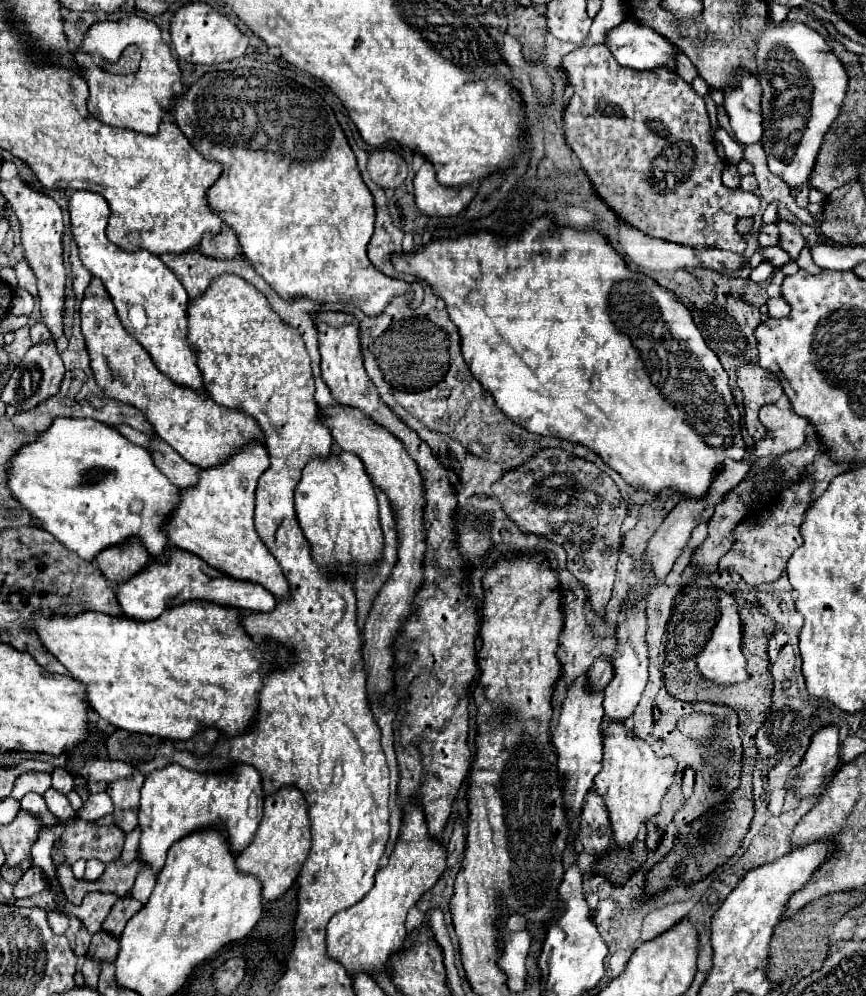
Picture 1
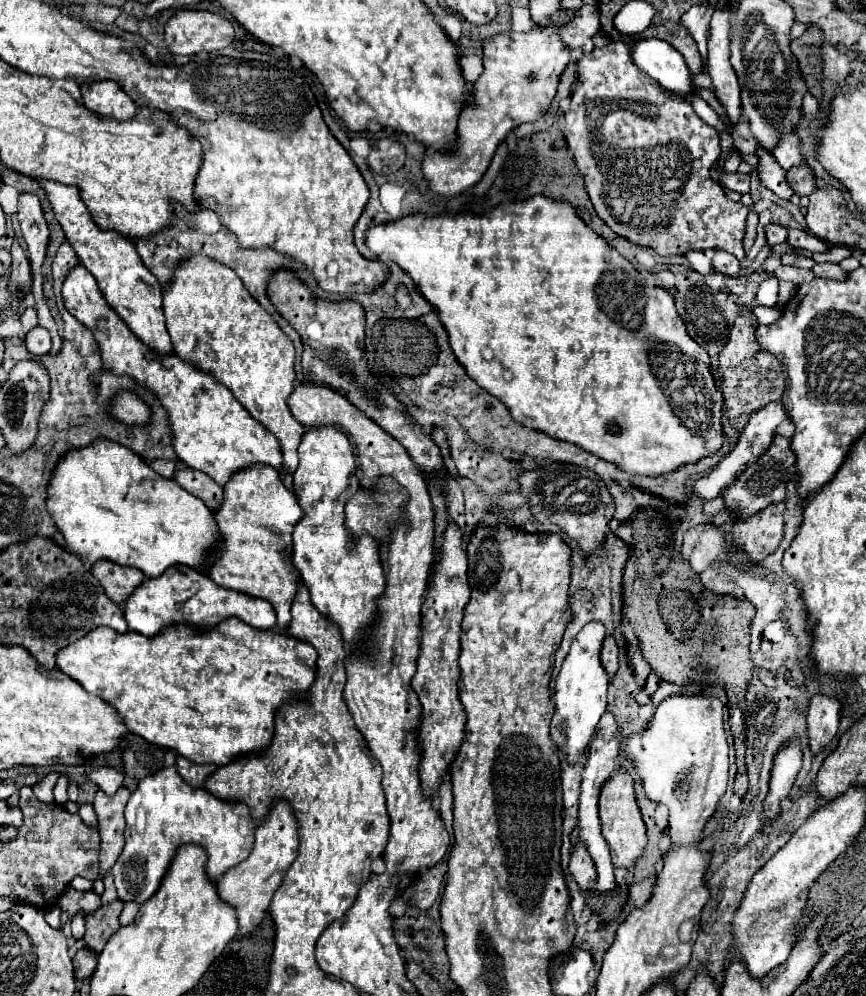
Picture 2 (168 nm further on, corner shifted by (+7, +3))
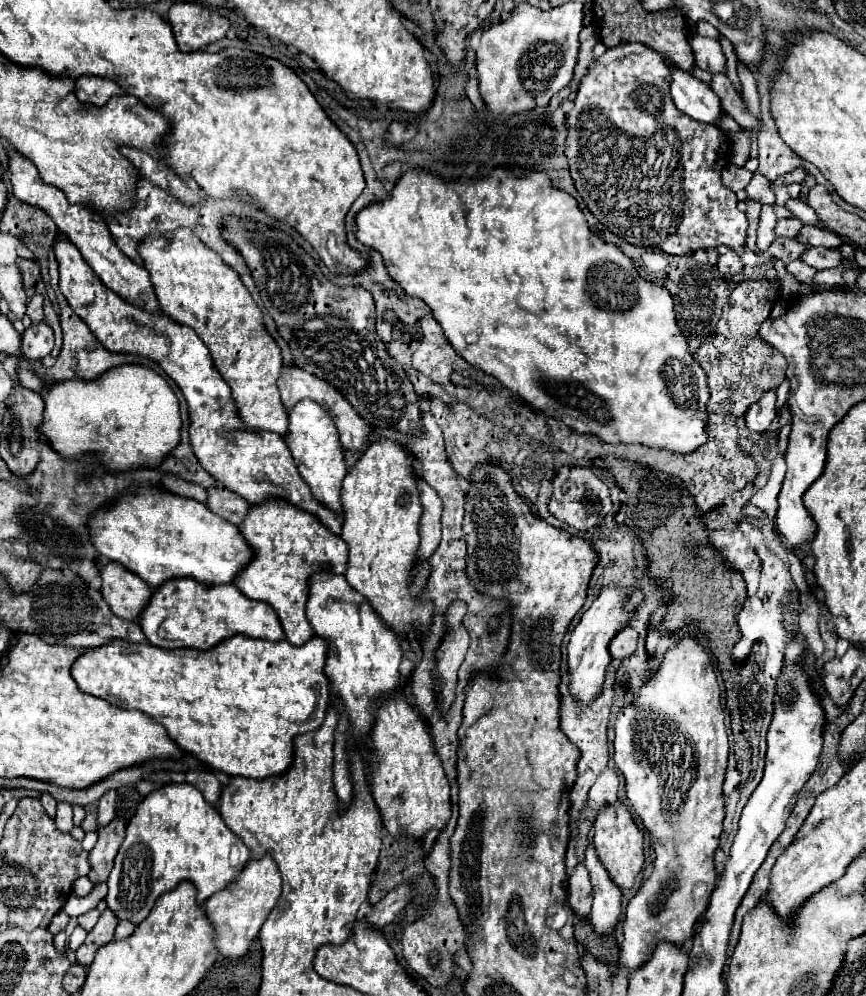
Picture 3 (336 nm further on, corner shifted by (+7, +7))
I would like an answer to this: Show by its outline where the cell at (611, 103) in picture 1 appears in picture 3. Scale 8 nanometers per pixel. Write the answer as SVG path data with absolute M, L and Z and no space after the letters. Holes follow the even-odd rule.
M620 43L608 49L582 79L574 109L568 113L566 157L576 191L590 213L630 245L660 249L668 255L688 255L718 245L738 249L746 241L748 219L736 207L736 193L720 179L722 167L730 163L728 135L720 127L704 125L678 111L670 95L670 65L662 55L640 43Z

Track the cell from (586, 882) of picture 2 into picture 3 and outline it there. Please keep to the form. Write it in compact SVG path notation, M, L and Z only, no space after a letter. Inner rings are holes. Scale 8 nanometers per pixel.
M578 865L574 869L574 873L568 879L568 891L570 891L570 907L576 915L580 917L588 917L590 915L590 907L592 907L592 883L588 877L588 871L584 865Z

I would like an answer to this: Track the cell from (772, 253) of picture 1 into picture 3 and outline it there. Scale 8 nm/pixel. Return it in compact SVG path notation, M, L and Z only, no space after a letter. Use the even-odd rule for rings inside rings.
M808 247L802 255L802 261L808 263L810 267L822 271L822 269L832 269L842 263L842 255L838 249L826 249L826 247Z

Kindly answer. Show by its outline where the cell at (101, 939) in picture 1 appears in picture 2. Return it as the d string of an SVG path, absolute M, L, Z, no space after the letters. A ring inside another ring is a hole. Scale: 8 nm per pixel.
M82 947L78 949L76 957L74 957L74 975L76 979L84 979L84 977L90 977L96 969L96 957L94 951L90 951L88 947Z

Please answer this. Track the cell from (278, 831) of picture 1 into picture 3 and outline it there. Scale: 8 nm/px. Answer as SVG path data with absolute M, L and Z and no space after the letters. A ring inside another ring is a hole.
M270 855L260 861L250 861L238 881L234 881L224 891L212 895L204 903L204 913L210 919L214 931L216 931L216 949L222 957L238 959L244 957L250 949L252 939L258 935L262 923L266 921L268 913L276 905L280 897L280 871Z

